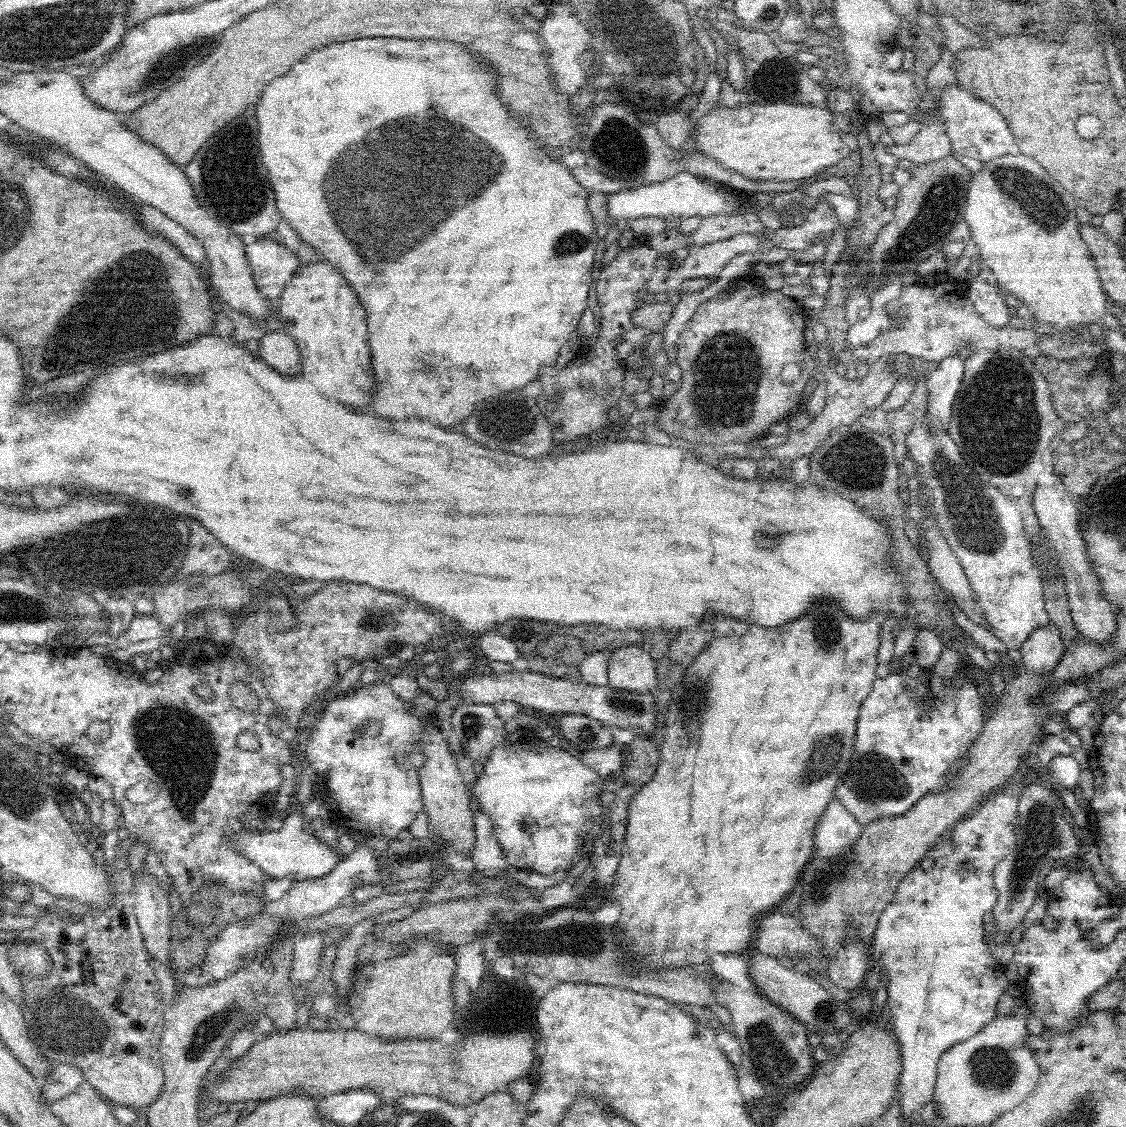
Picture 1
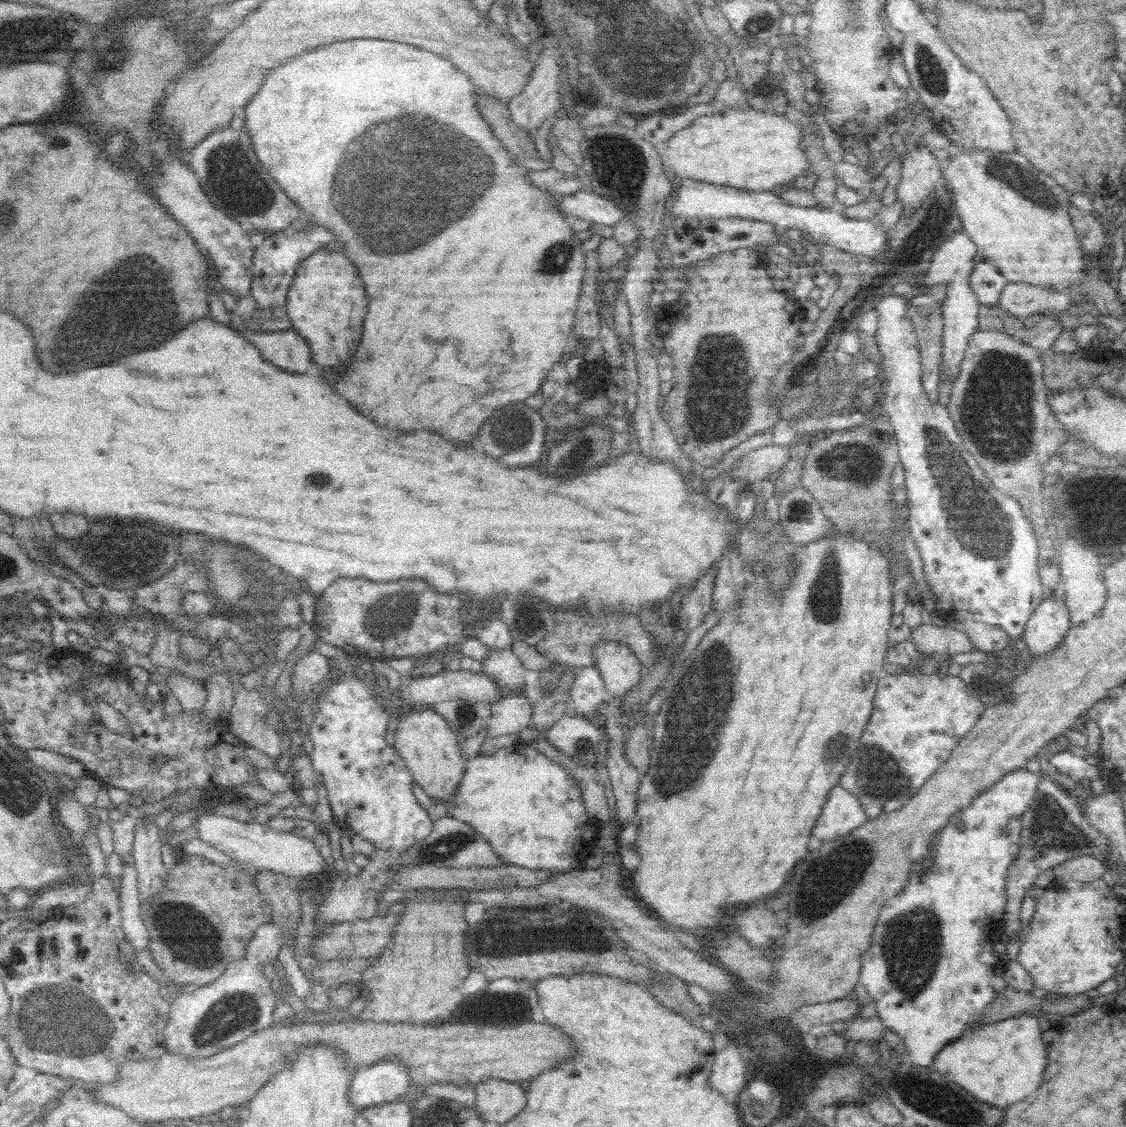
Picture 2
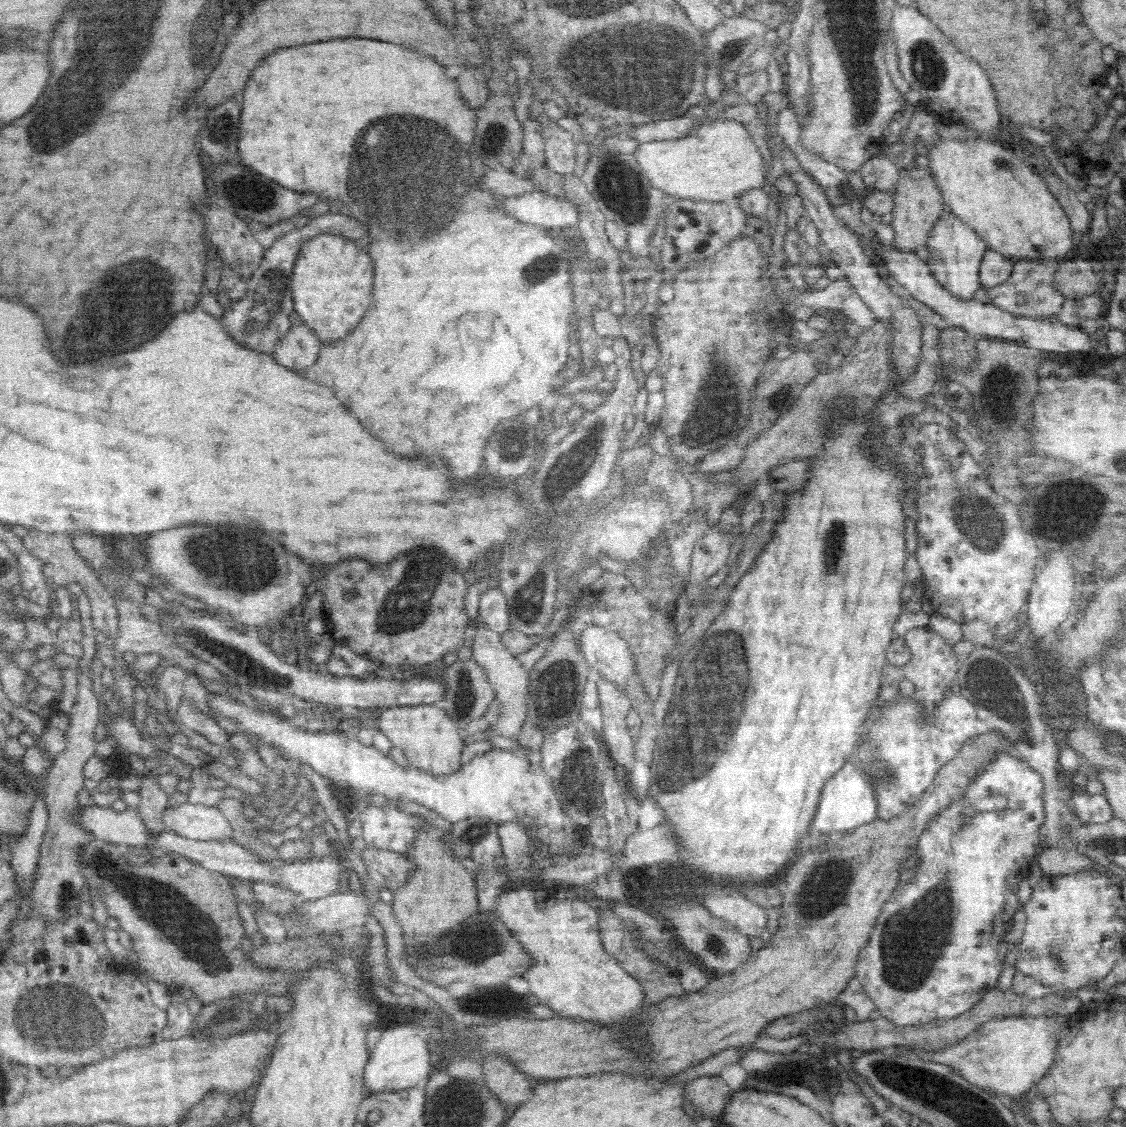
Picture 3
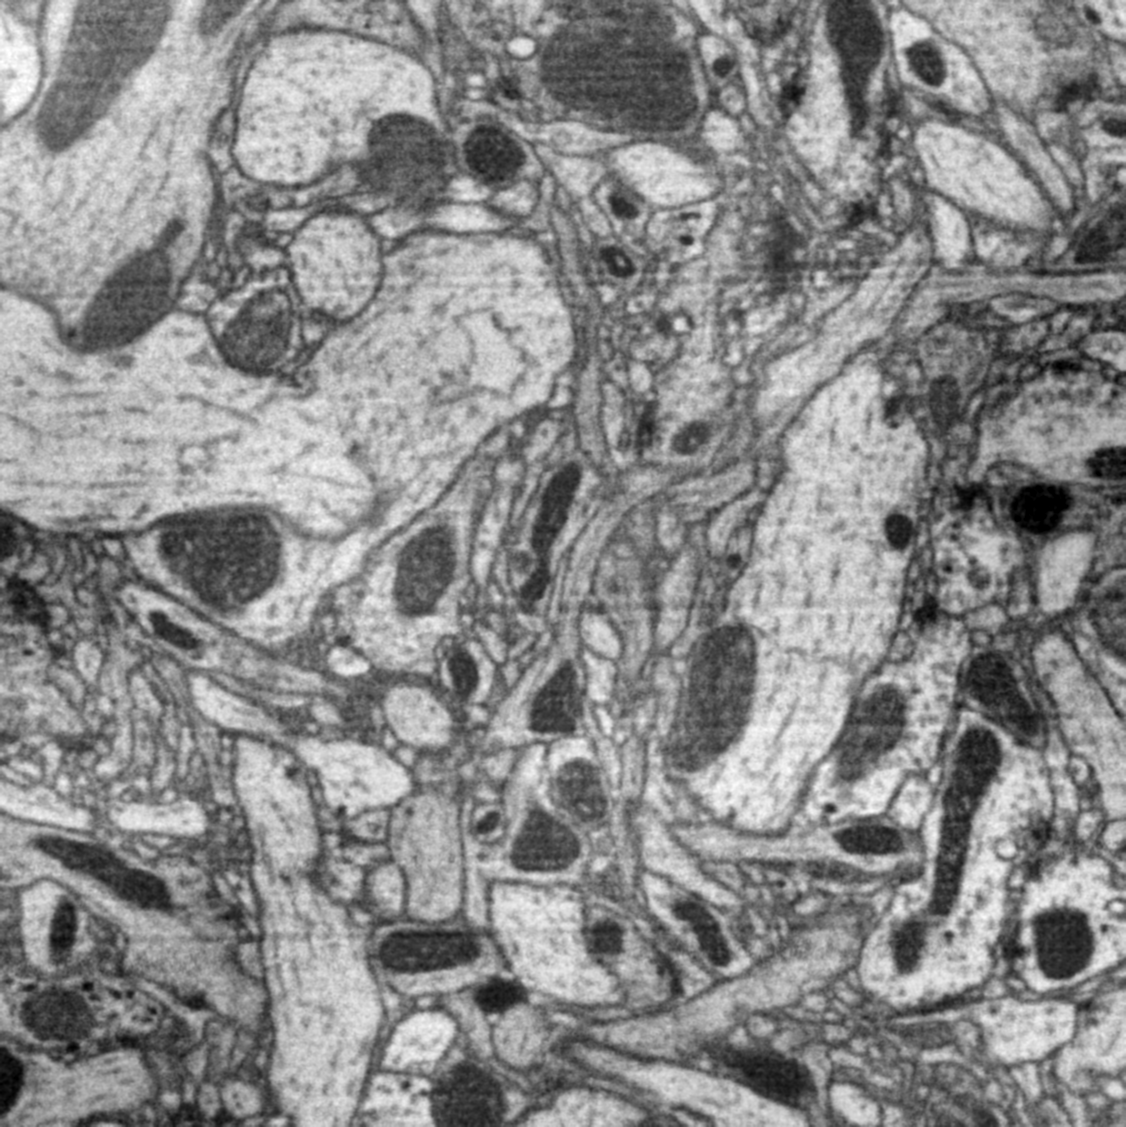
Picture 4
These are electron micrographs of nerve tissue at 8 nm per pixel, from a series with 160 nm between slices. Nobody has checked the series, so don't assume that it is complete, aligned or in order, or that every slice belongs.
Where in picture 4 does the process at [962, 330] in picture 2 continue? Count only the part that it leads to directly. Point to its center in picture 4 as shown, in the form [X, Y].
[953, 249]

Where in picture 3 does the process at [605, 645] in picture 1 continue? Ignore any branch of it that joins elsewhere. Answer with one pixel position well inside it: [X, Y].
[612, 604]

